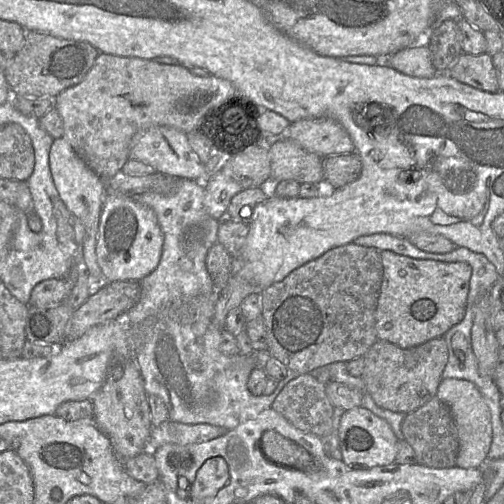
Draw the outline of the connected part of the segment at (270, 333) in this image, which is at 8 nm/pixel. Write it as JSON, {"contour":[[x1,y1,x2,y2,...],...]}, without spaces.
{"contour":[[348,243,332,248,260,292,268,355,300,374,364,356,378,340,375,314,383,267,380,251]]}

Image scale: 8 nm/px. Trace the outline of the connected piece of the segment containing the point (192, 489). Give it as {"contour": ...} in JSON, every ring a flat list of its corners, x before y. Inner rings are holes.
{"contour":[[222,457,208,459,196,474,195,481,188,487,188,497,204,499,215,496,229,481,229,468]]}

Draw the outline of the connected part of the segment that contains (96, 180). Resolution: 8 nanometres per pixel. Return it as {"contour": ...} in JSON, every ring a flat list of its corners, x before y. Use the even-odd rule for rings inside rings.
{"contour":[[63,136,53,140,49,154,49,164,60,197,68,210,81,222,85,229,83,240,85,268,83,268,83,271,89,274,92,280,92,287,104,286,106,283,97,260,96,243,105,195,105,181,87,166]]}

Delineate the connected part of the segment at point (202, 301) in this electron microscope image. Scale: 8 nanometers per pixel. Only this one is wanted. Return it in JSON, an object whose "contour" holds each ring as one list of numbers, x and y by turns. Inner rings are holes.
{"contour":[[176,179,172,194,145,192,132,196,156,213,164,240,157,268,139,282,141,297,125,317,134,328,135,361,144,380,145,391,147,395,155,395,163,400,169,412,168,421,192,425,209,424,231,430,271,408,275,398,293,379,286,381,285,377,280,380,270,395,254,396,248,390,247,382,252,370,261,367,259,359,253,355,228,355,220,350,221,330,214,327,211,322,219,291,215,289,207,270,206,256,210,248,218,243,221,221,214,219,206,211,205,191,205,183],[168,306,176,308,175,312,179,312,178,321,171,318,153,320]]}

